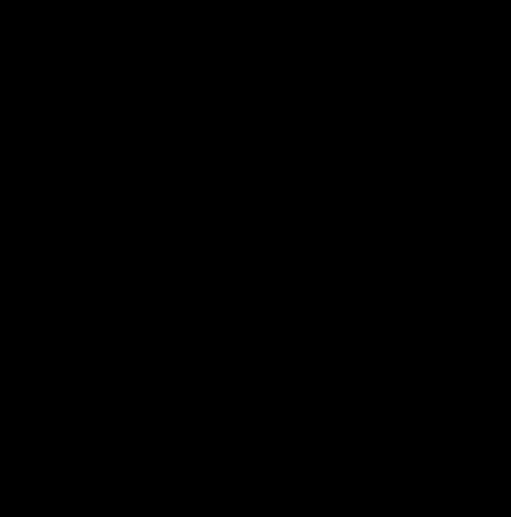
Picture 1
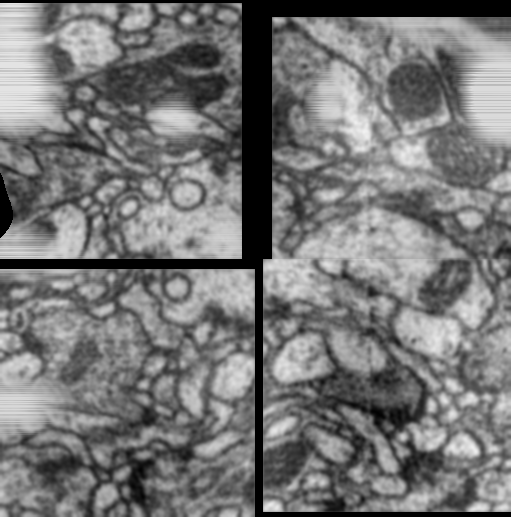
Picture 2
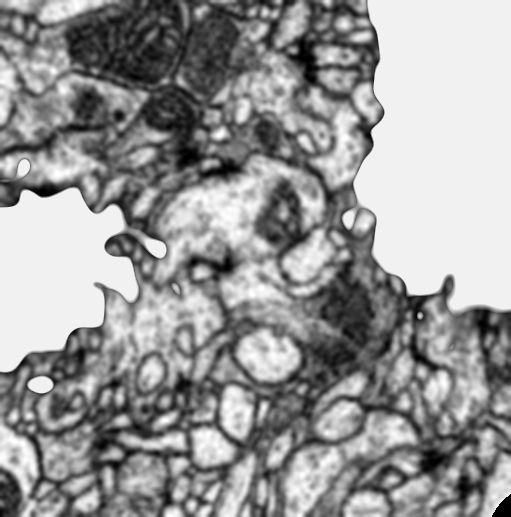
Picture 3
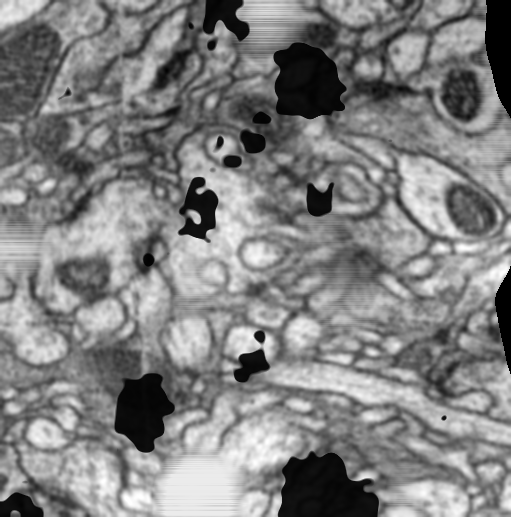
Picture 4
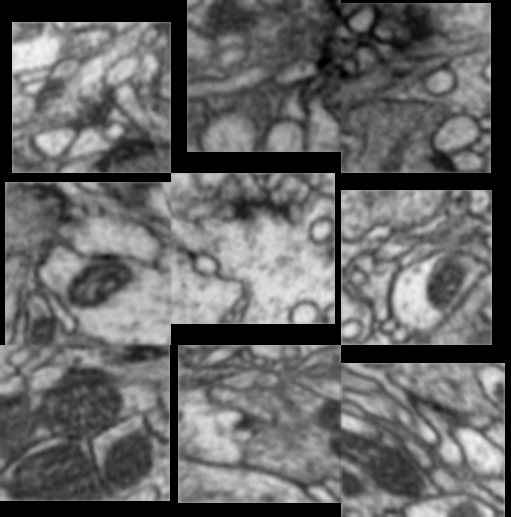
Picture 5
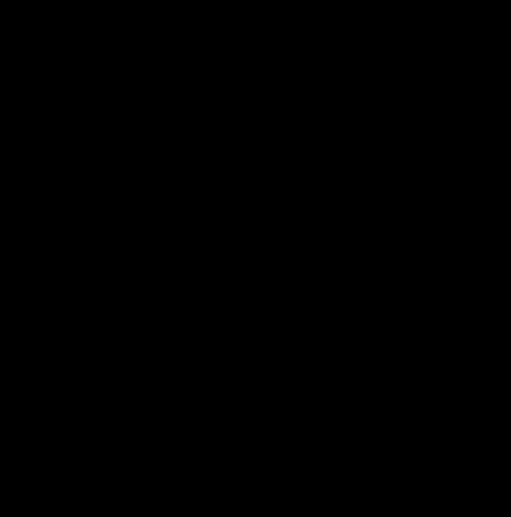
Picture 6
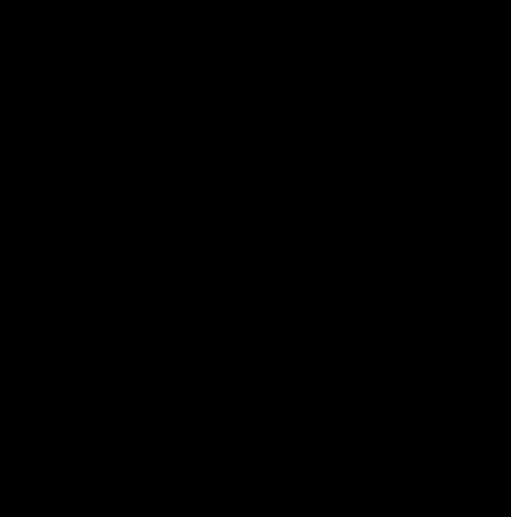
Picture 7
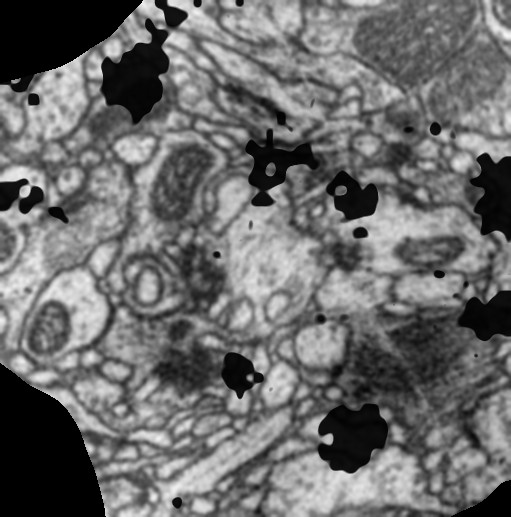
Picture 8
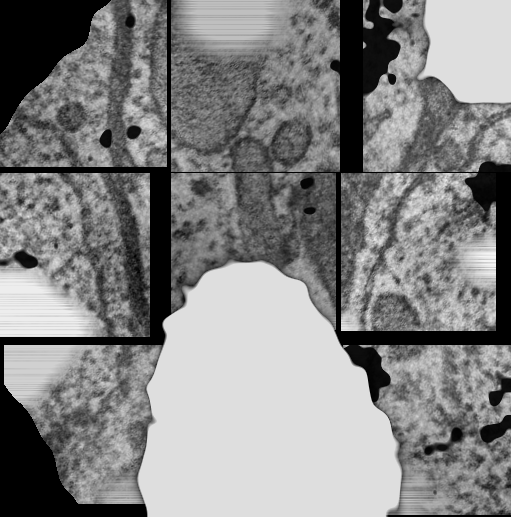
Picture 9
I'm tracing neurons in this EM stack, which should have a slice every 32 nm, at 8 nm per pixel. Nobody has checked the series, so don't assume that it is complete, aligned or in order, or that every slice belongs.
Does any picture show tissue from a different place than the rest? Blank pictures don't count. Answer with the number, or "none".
9

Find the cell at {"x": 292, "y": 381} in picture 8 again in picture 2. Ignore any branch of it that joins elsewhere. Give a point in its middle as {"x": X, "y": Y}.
{"x": 235, "y": 378}

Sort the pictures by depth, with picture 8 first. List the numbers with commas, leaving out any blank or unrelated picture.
8, 4, 3, 5, 2

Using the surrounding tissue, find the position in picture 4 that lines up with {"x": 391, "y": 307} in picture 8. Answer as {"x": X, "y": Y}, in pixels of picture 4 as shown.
{"x": 130, "y": 326}

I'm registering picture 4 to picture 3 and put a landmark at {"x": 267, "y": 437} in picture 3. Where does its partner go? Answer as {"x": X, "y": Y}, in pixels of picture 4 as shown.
{"x": 252, "y": 385}

